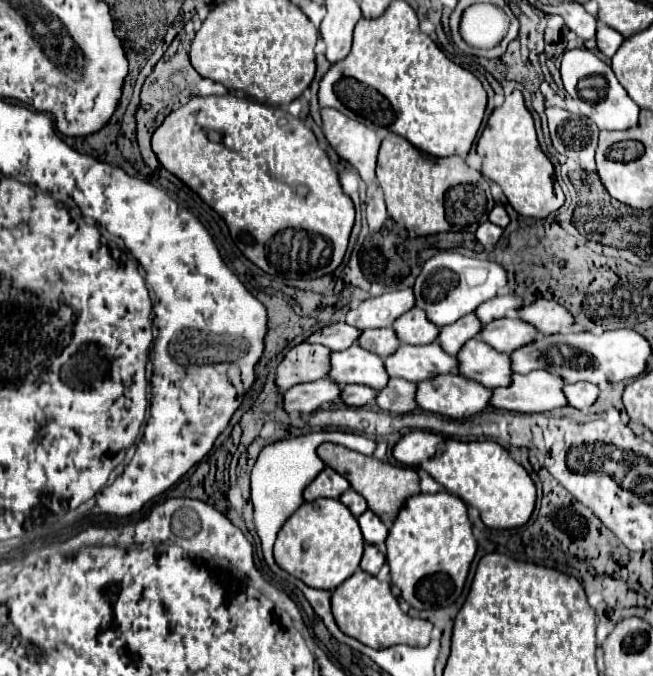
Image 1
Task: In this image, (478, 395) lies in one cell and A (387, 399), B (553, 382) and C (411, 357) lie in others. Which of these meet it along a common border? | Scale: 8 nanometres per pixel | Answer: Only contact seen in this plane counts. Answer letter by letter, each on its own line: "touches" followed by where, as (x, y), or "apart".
A: touches (414, 396)
B: touches (489, 398)
C: touches (436, 375)

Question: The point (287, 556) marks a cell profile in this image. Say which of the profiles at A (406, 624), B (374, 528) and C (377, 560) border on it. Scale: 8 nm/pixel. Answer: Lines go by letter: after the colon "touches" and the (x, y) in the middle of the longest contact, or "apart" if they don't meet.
A: touches (345, 580)
B: touches (361, 530)
C: touches (362, 555)

